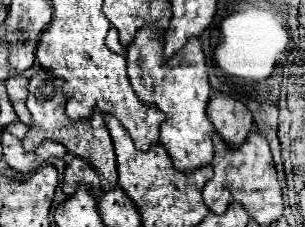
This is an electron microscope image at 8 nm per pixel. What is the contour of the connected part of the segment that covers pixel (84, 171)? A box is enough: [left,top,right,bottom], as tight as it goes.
[63,156,101,196]

